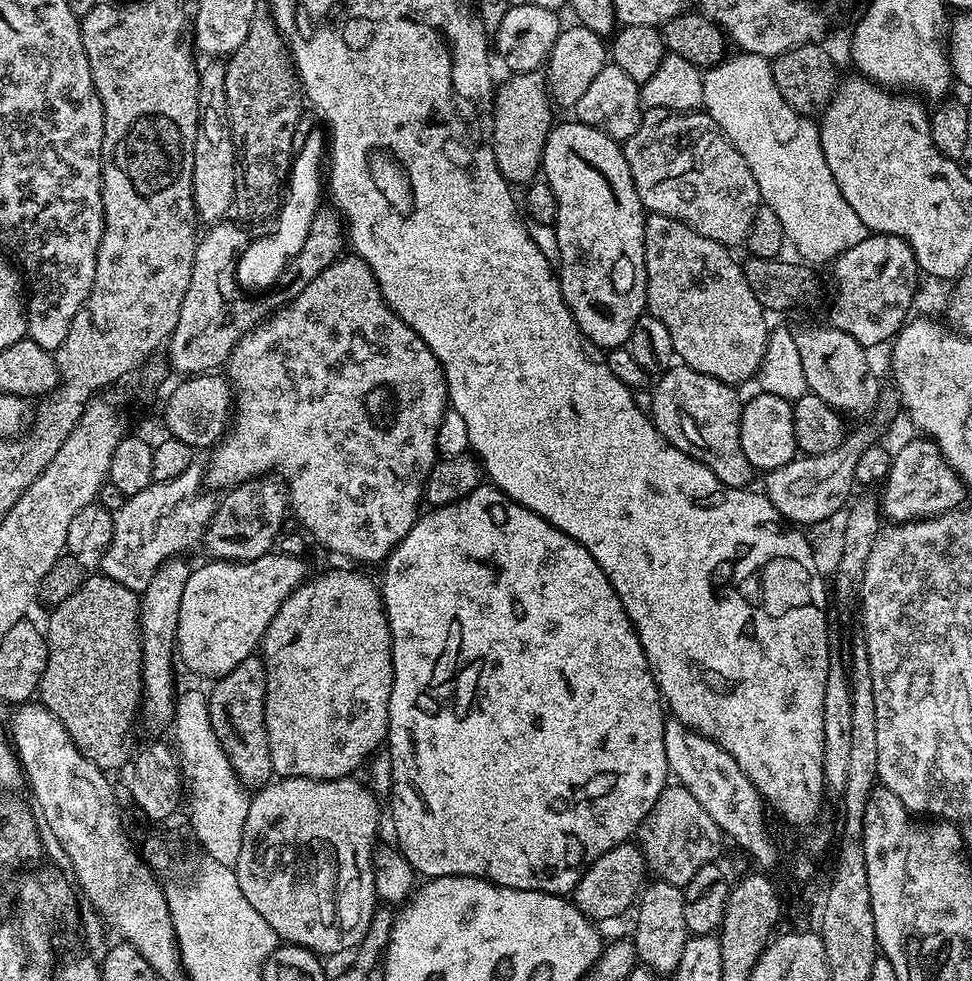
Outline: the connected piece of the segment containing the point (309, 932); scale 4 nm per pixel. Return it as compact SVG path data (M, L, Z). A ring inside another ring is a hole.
M301 776L276 778L251 797L249 812L246 814L245 828L242 834L242 848L239 851L235 866L238 890L242 890L242 894L246 897L246 902L250 902L250 906L254 906L254 910L258 910L258 914L262 914L262 918L266 918L266 922L270 922L270 926L281 941L297 944L299 948L309 948L309 950L324 958L334 955L335 952L348 952L349 950L359 949L366 940L366 937L358 930L350 932L350 936L354 936L354 940L336 940L336 924L332 922L334 920L332 890L334 890L334 880L336 880L336 862L338 862L338 858L344 860L344 852L360 852L360 856L372 856L374 851L374 843L372 844L372 816L370 813L364 812L364 790L366 791L365 785L360 785L356 778L345 778L343 780L307 780Z

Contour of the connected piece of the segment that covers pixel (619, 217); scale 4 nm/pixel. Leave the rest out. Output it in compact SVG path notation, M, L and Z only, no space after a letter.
M557 123L546 138L542 176L554 190L554 225L561 260L560 289L582 334L601 350L623 348L634 322L645 315L646 266L644 222L646 209L639 200L623 147L594 126Z

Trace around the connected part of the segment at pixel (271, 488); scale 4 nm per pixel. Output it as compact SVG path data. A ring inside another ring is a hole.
M260 477L229 489L223 496L224 500L219 501L204 532L202 548L209 555L207 557L234 562L253 561L271 551L283 531L282 520L288 515L287 485L278 478Z

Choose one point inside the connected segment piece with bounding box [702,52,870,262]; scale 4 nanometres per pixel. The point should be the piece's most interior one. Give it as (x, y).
(783, 150)

